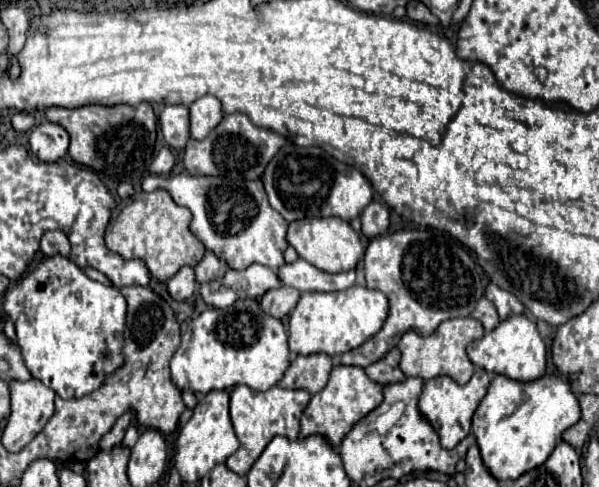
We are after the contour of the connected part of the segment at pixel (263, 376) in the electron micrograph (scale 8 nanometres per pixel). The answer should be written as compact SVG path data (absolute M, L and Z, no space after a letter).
M256 299L236 301L228 309L206 309L182 333L182 343L170 361L172 383L180 391L206 395L214 389L248 385L256 391L274 387L288 367L288 335L282 321L268 317Z

